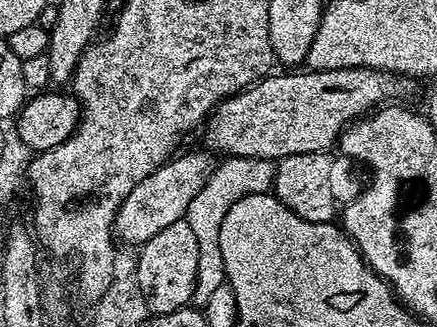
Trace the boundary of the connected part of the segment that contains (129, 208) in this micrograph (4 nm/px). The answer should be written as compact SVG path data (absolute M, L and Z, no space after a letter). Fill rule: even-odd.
M208 151L184 152L174 155L166 164L160 164L154 172L147 174L147 178L143 178L143 182L139 182L139 186L131 190L131 194L127 194L115 221L115 236L120 243L122 240L134 246L146 244L155 238L155 234L159 234L159 230L171 226L171 222L186 219L195 194L203 190L214 170L215 160L212 160L214 157Z

